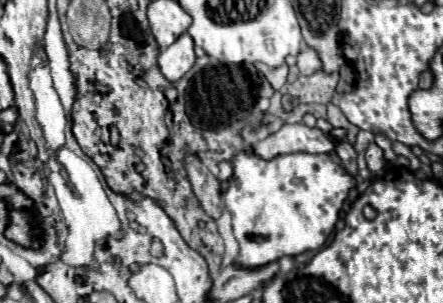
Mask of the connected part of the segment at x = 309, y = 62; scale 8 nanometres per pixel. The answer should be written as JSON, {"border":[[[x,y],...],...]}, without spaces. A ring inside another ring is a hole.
{"border":[[[303,47],[301,53],[297,55],[297,67],[299,67],[301,75],[313,75],[315,71],[319,71],[321,59],[319,59],[317,51],[311,49],[311,47]]]}

